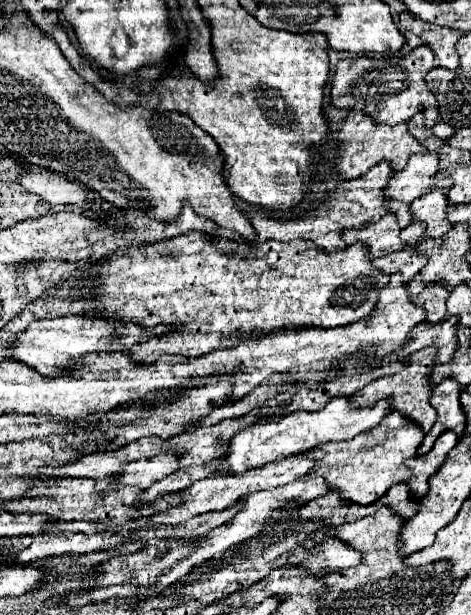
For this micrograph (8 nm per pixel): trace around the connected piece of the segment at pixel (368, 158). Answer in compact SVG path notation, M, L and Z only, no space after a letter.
M359 112L345 118L337 140L339 140L339 162L335 164L335 168L339 170L339 174L343 178L363 176L371 166L379 164L381 160L387 160L393 170L403 170L407 166L407 160L411 154L427 152L427 148L409 134L407 122L397 124L397 126L375 124L371 120L371 116L363 116Z

